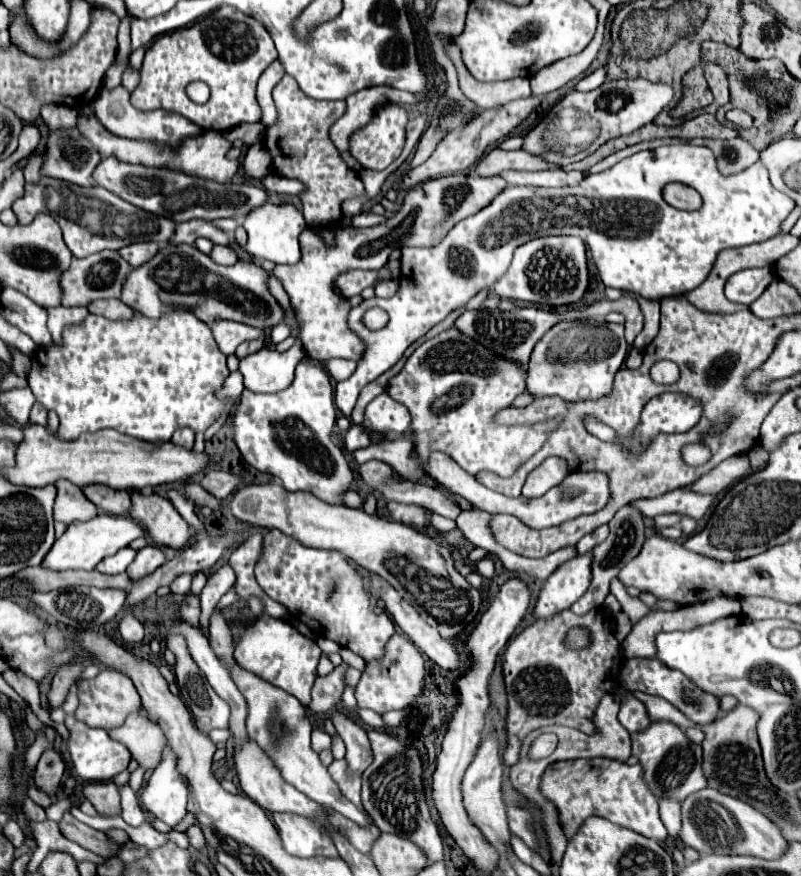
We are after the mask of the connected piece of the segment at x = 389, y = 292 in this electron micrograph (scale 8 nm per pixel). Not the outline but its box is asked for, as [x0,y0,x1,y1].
[376,281,400,297]

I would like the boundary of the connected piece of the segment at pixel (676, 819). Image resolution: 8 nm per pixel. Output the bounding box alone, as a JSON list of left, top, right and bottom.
[660,797,682,837]

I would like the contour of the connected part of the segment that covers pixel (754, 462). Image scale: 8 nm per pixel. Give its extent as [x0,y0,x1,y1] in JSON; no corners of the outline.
[748,447,768,471]

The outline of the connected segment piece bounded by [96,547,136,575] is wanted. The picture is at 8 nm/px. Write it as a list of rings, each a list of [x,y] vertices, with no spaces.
[[[124,547],[124,549],[118,551],[116,555],[102,559],[102,561],[96,565],[96,569],[98,569],[100,573],[106,573],[106,575],[118,575],[118,573],[124,573],[124,571],[128,569],[128,565],[134,561],[134,557],[136,557],[136,551],[130,549],[130,547]]]

